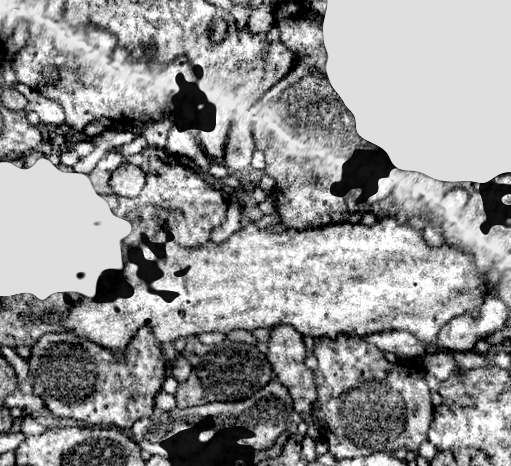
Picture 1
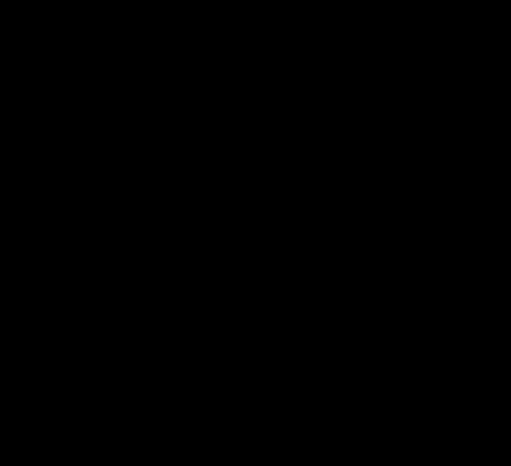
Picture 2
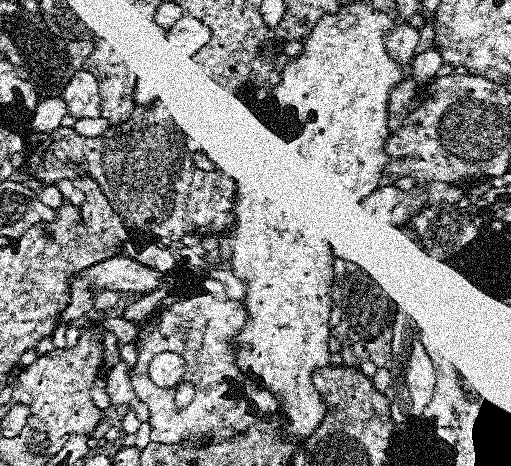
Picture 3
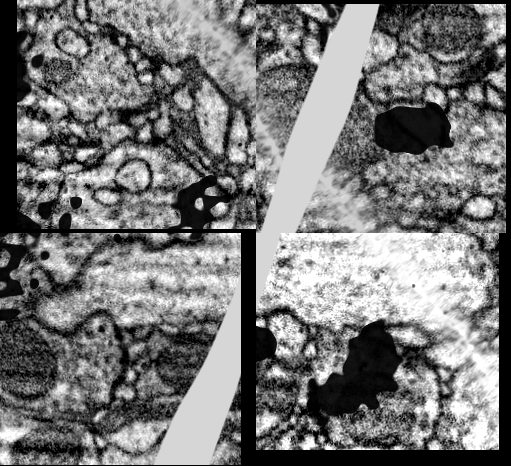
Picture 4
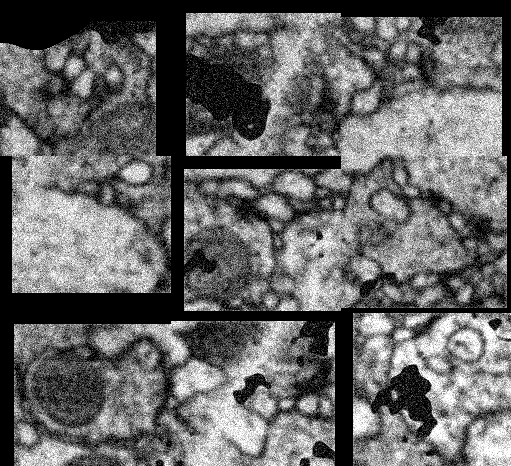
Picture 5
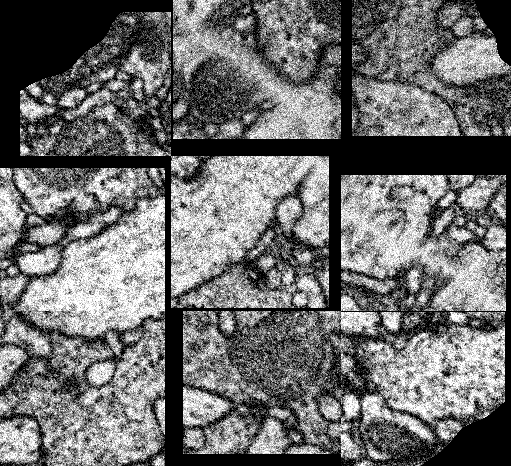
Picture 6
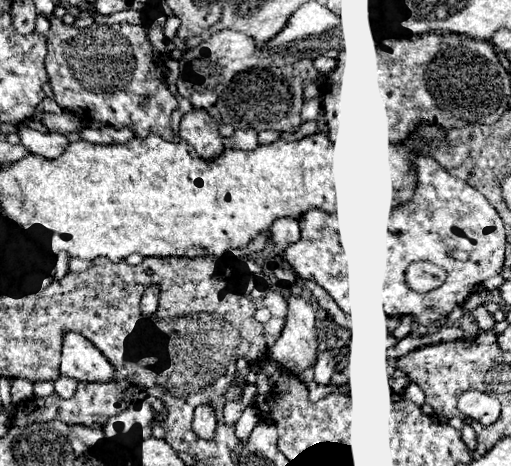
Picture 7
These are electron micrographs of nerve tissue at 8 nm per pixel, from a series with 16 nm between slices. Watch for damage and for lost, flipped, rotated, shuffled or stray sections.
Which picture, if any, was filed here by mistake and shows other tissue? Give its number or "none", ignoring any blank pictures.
none

